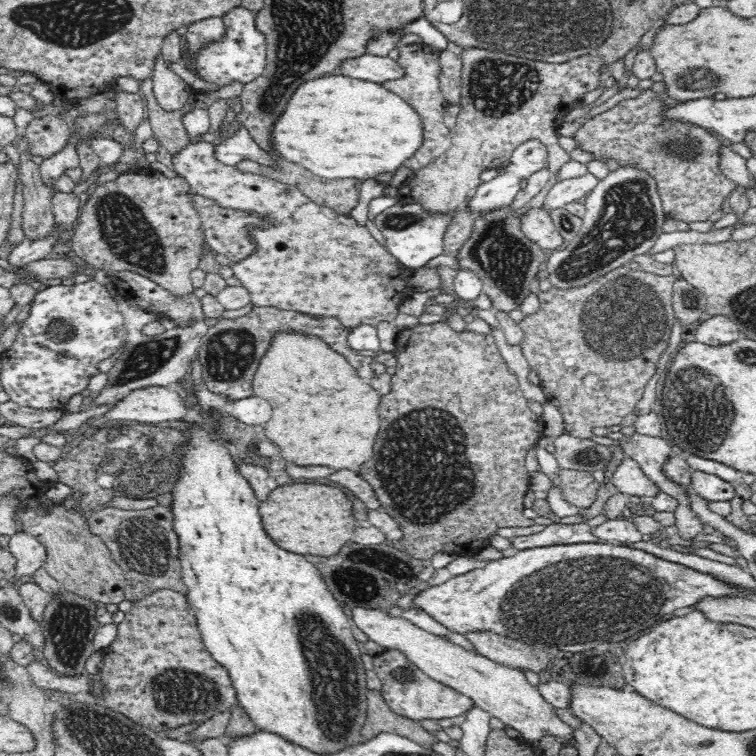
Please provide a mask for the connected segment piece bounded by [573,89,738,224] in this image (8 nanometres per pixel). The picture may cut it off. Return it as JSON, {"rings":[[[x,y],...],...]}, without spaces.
{"rings":[[[642,90],[637,98],[622,100],[614,108],[594,118],[586,120],[574,134],[574,141],[584,152],[591,152],[596,160],[616,160],[619,166],[633,166],[646,171],[656,181],[656,187],[662,200],[663,211],[668,219],[685,223],[708,220],[709,216],[727,208],[727,200],[737,190],[732,182],[720,170],[720,148],[722,142],[716,140],[711,132],[694,124],[685,124],[678,120],[667,120],[664,110],[667,105],[659,94],[652,90]]]}

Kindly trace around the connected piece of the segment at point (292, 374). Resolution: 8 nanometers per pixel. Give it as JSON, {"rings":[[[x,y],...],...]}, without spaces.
{"rings":[[[277,333],[270,348],[260,360],[254,380],[254,396],[263,398],[272,404],[274,416],[264,425],[264,434],[274,445],[280,446],[279,452],[284,460],[290,460],[298,466],[330,466],[334,470],[354,470],[360,472],[360,466],[372,458],[374,438],[381,427],[379,402],[381,394],[376,392],[365,380],[358,376],[356,369],[346,357],[336,352],[320,337],[300,333]]]}

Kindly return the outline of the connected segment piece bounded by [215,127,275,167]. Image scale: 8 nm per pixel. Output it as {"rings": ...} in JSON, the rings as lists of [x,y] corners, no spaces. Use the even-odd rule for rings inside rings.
{"rings":[[[244,127],[237,129],[215,148],[215,157],[228,166],[235,166],[243,160],[255,160],[266,167],[275,165],[275,160],[254,142]]]}

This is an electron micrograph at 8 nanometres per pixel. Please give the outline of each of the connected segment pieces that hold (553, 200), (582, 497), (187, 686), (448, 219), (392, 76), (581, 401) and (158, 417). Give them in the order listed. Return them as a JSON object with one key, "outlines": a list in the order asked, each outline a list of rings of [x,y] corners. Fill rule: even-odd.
{"outlines":[[[[589,172],[578,178],[558,180],[550,188],[543,208],[550,212],[565,208],[566,204],[570,204],[571,202],[580,202],[597,186],[598,181]]],[[[559,470],[561,495],[566,502],[577,506],[580,510],[591,506],[596,500],[599,483],[592,473],[585,470]]],[[[172,589],[150,592],[133,604],[125,619],[117,624],[116,638],[102,650],[100,681],[103,686],[102,703],[127,716],[135,723],[150,729],[153,734],[178,728],[192,722],[206,722],[212,716],[238,706],[237,694],[228,671],[208,656],[208,649],[201,639],[195,611],[187,602],[187,596]]],[[[400,204],[377,214],[374,224],[382,232],[386,248],[404,267],[420,269],[432,258],[444,253],[444,233],[453,221],[453,214],[424,211],[418,204]]],[[[364,54],[358,58],[347,58],[341,63],[342,75],[372,83],[386,83],[405,76],[405,69],[392,58]]],[[[622,265],[608,272],[608,275],[598,277],[584,286],[566,290],[553,286],[548,291],[539,292],[540,308],[531,315],[524,315],[524,318],[519,322],[520,328],[524,332],[524,338],[520,347],[528,364],[533,370],[536,370],[539,376],[539,386],[543,390],[547,401],[551,402],[561,412],[567,435],[589,439],[594,436],[592,428],[620,425],[622,418],[633,412],[634,406],[642,400],[646,384],[652,376],[656,376],[657,361],[660,360],[660,356],[664,356],[664,351],[668,348],[668,338],[670,333],[672,333],[672,325],[676,324],[677,318],[672,306],[673,284],[676,276],[676,273],[668,276],[659,276],[654,271],[635,271],[630,269],[628,265]]],[[[150,386],[140,388],[128,393],[122,400],[119,400],[106,414],[104,420],[137,420],[140,423],[174,422],[182,420],[186,416],[187,408],[184,400],[174,391],[172,387]]]]}

